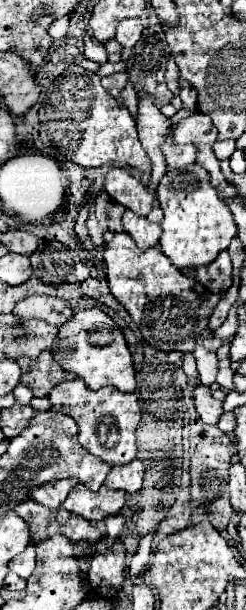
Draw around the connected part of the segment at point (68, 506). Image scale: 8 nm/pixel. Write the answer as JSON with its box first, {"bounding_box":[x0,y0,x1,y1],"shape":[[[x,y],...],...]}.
{"bounding_box":[60,484,126,522],"shape":[[[78,484],[76,488],[72,488],[72,492],[68,494],[68,498],[60,508],[76,516],[82,516],[90,522],[98,522],[104,520],[104,516],[118,514],[124,508],[124,504],[126,504],[126,492],[110,490],[106,486],[102,486],[98,492],[92,492],[84,484]]]}

